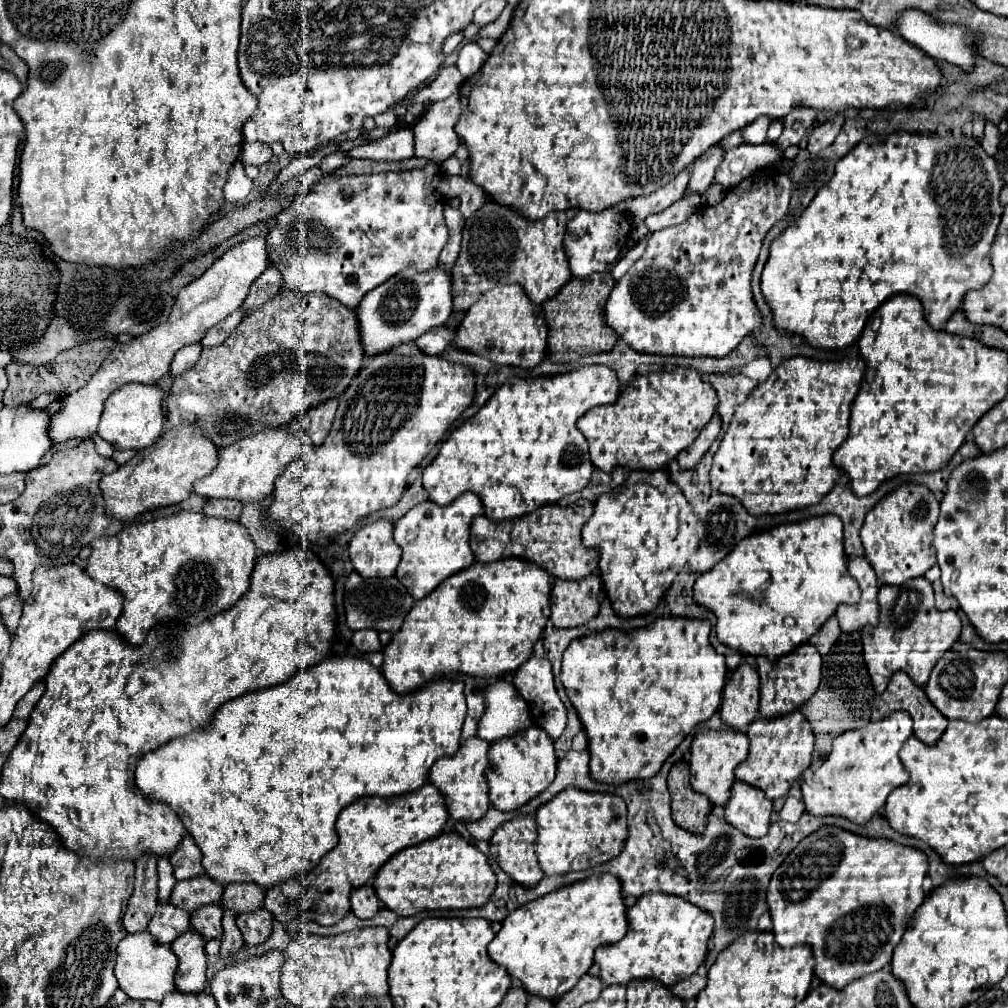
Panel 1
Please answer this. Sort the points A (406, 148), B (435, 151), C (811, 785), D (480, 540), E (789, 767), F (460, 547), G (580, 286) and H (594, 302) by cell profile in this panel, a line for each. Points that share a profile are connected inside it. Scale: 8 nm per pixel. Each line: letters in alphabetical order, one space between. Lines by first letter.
A
B
C
D
E
F
G H

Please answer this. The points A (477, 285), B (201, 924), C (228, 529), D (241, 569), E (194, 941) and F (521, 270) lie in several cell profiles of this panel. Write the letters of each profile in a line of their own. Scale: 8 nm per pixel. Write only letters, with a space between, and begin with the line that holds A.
A F
B
C D
E

